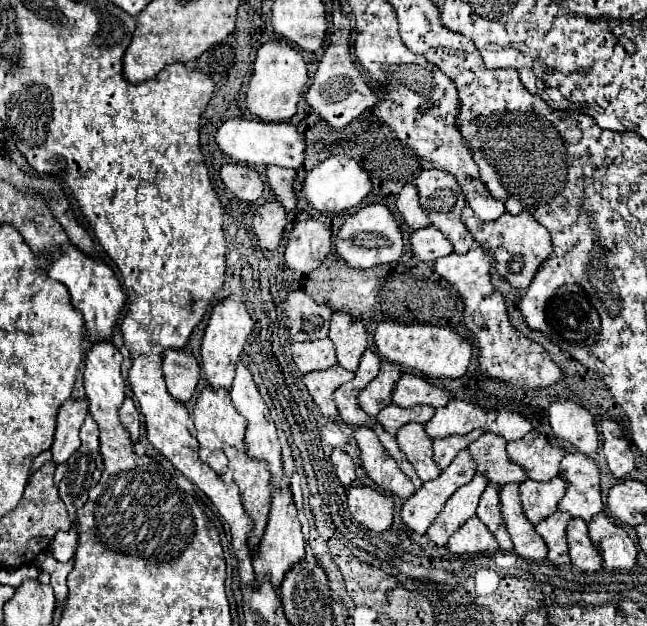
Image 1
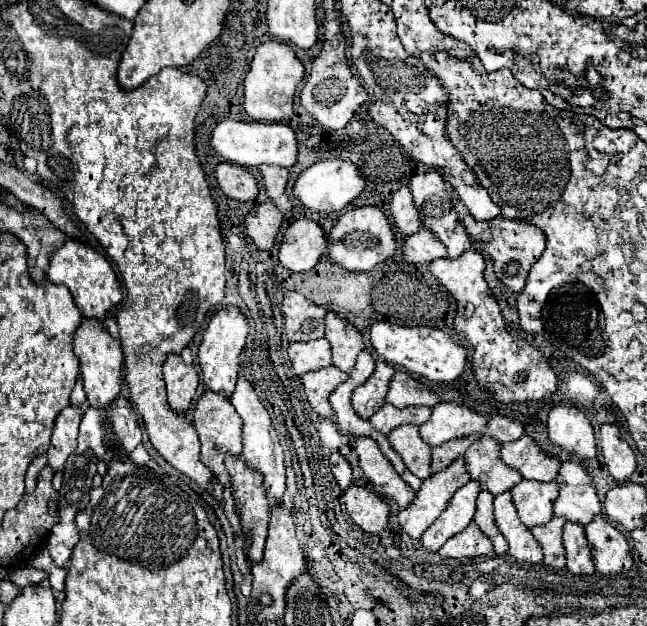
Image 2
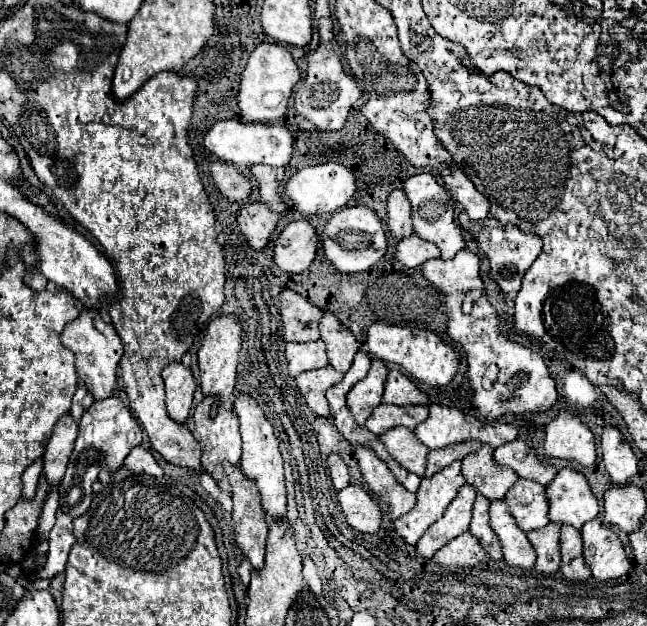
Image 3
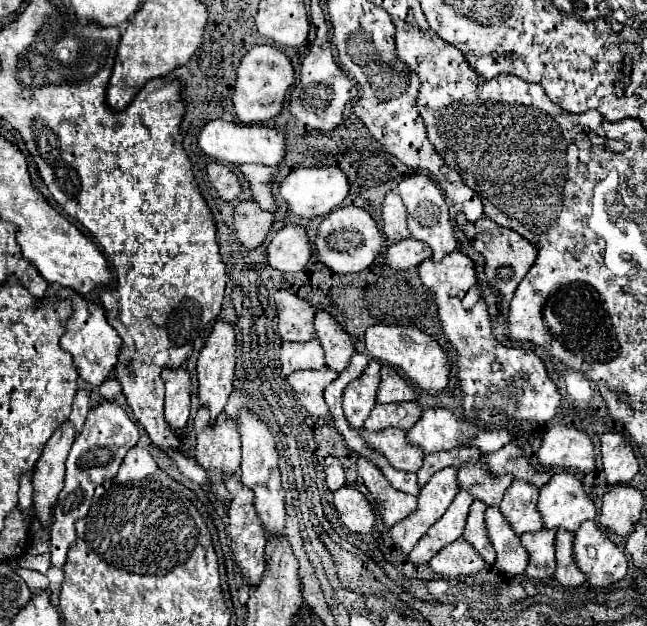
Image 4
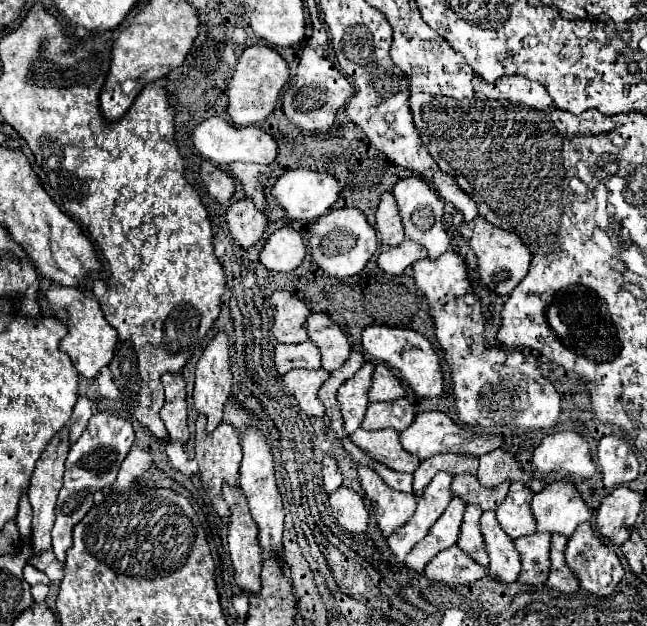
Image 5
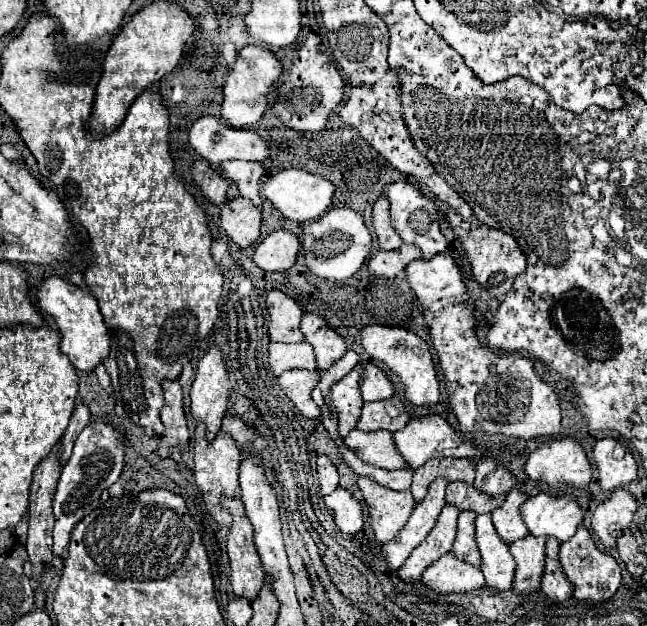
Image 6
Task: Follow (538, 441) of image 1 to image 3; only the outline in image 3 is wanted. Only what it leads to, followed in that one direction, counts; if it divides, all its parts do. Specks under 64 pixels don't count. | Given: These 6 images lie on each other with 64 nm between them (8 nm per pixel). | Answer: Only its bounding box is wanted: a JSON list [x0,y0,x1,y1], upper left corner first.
[494,440,556,486]

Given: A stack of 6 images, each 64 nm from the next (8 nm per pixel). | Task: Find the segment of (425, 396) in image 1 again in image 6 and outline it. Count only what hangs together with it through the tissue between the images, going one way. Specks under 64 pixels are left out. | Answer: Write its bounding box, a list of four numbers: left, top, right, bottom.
[360,362,394,402]

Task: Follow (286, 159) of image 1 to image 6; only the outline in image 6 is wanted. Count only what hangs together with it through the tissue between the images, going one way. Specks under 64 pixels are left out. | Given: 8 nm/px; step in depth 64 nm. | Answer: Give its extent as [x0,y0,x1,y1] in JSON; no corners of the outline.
[190,116,270,164]

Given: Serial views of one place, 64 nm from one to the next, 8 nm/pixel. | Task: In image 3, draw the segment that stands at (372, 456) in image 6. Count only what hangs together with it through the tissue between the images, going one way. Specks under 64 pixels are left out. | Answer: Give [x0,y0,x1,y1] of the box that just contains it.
[380,428,426,476]

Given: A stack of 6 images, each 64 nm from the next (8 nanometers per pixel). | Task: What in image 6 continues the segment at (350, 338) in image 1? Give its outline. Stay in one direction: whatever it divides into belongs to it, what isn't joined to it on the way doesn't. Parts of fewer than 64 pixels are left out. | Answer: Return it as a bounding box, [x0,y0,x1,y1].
[300,314,348,368]

